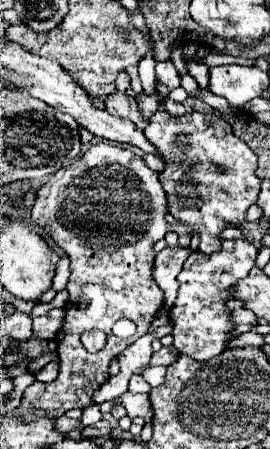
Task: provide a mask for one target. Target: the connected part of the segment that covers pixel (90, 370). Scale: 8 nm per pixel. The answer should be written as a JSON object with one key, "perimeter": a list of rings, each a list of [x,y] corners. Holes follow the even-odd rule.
{"perimeter":[[[112,143],[90,145],[82,159],[74,161],[66,169],[56,171],[50,181],[38,189],[36,203],[32,207],[32,223],[50,233],[54,243],[64,249],[64,253],[70,257],[72,275],[68,281],[70,299],[64,307],[64,325],[56,335],[60,375],[52,383],[32,383],[22,395],[22,409],[44,409],[48,417],[56,419],[68,409],[90,407],[94,391],[98,391],[98,387],[108,379],[108,363],[150,329],[156,313],[164,307],[164,293],[160,287],[156,287],[152,267],[156,255],[154,243],[164,239],[168,233],[166,213],[168,201],[158,181],[158,173],[152,171],[136,153]],[[122,317],[128,317],[137,326],[136,333],[128,339],[116,339],[116,335],[112,335],[112,325]],[[90,329],[100,329],[108,335],[106,347],[94,355],[88,353],[80,343],[80,335]]]}

